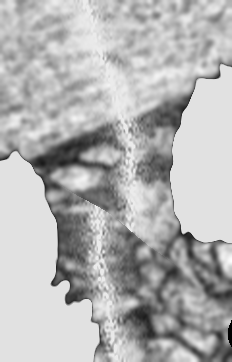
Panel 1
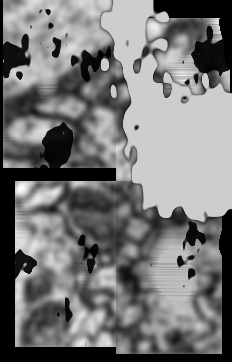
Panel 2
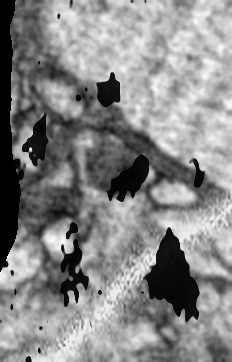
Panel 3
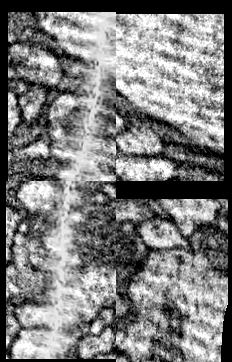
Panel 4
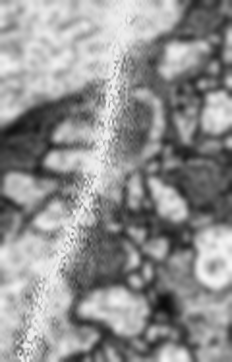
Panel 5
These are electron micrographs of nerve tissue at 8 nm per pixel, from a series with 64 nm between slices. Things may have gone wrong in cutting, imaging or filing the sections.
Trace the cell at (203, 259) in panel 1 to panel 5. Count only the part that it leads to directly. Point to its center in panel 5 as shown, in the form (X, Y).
(168, 204)

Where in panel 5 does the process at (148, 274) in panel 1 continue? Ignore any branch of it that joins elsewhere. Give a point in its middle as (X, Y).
(157, 248)

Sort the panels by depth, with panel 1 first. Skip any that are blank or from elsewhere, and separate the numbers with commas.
1, 2, 3, 4, 5

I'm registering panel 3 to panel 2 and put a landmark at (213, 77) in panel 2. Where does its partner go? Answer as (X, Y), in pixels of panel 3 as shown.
(17, 126)

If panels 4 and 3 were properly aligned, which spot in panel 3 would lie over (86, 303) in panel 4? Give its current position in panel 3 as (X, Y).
(110, 346)

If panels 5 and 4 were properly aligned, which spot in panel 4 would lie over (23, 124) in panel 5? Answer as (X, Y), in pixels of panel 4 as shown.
(181, 136)

